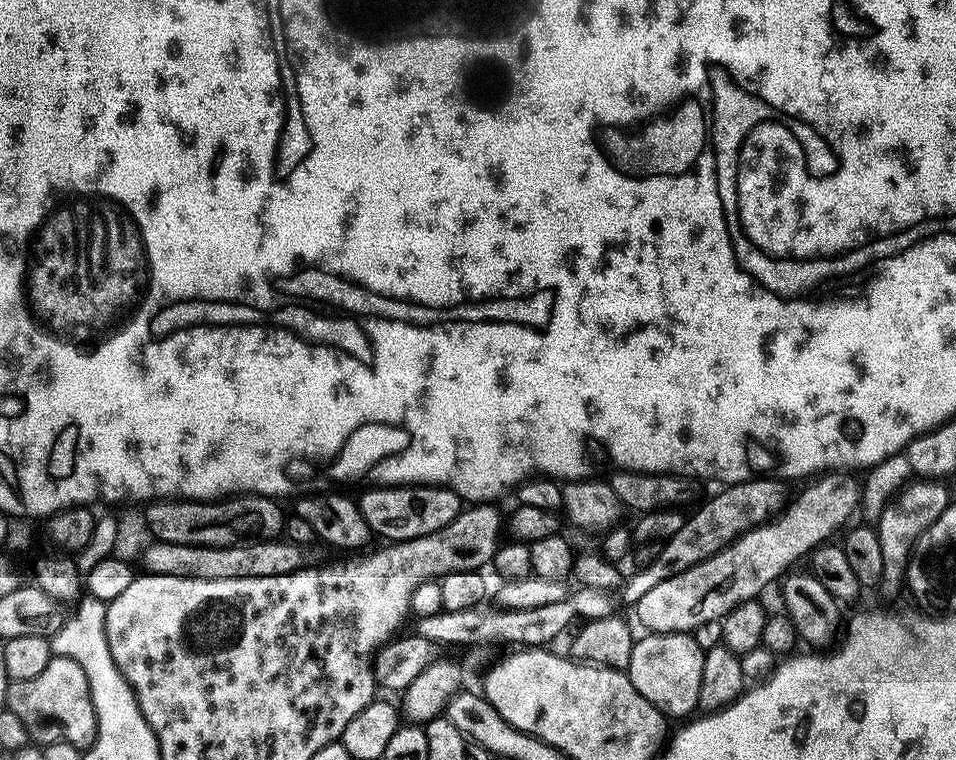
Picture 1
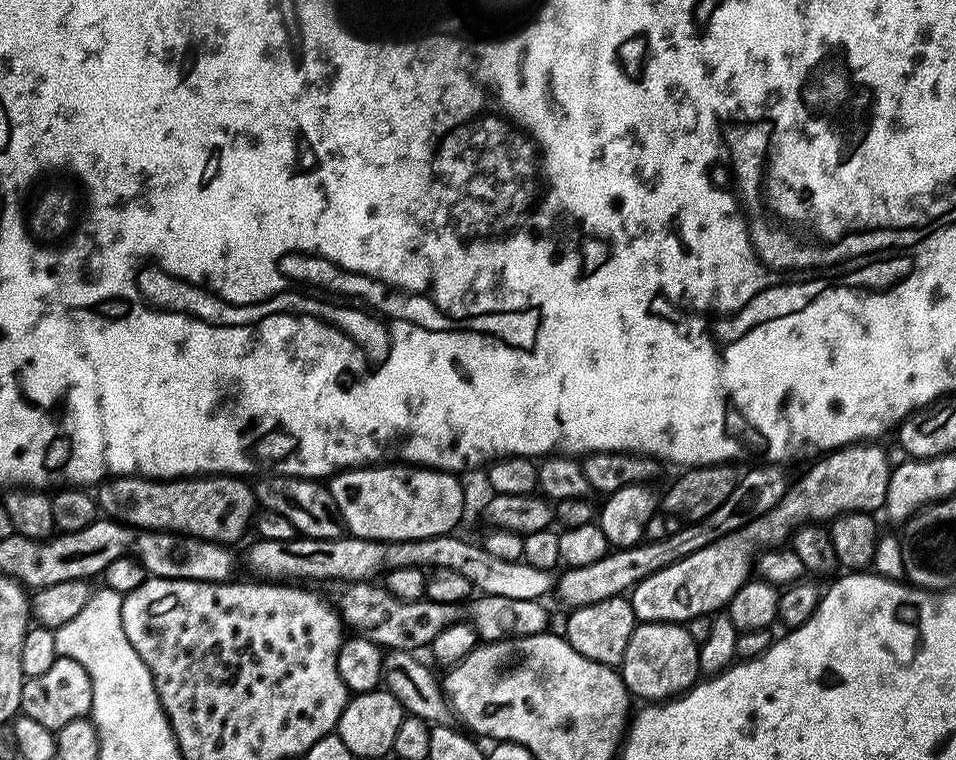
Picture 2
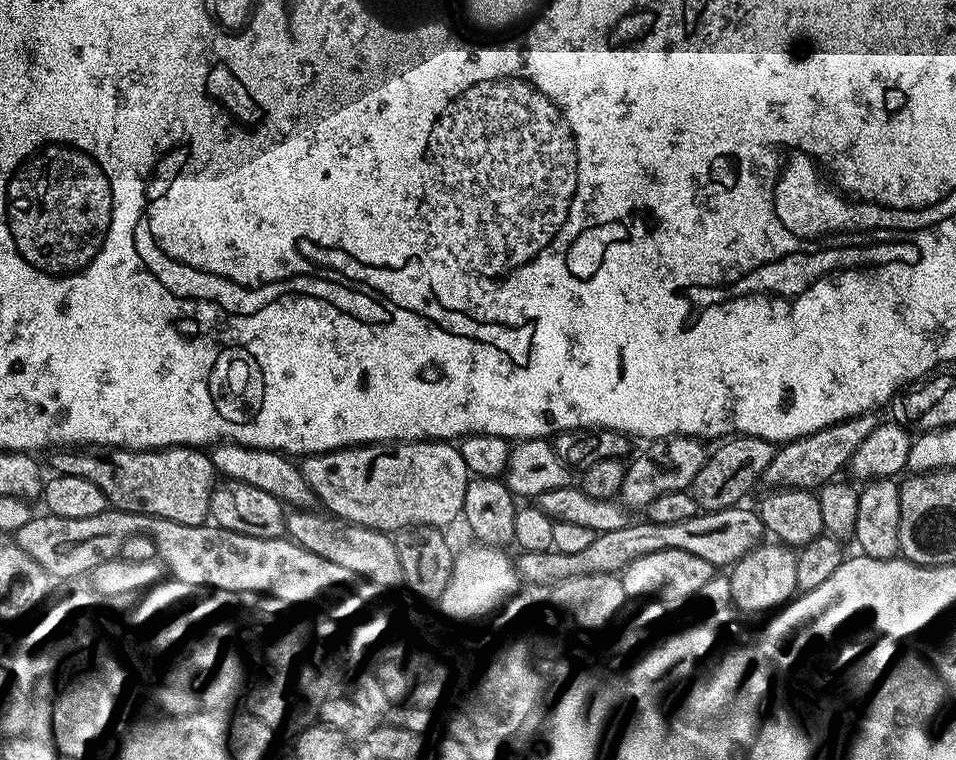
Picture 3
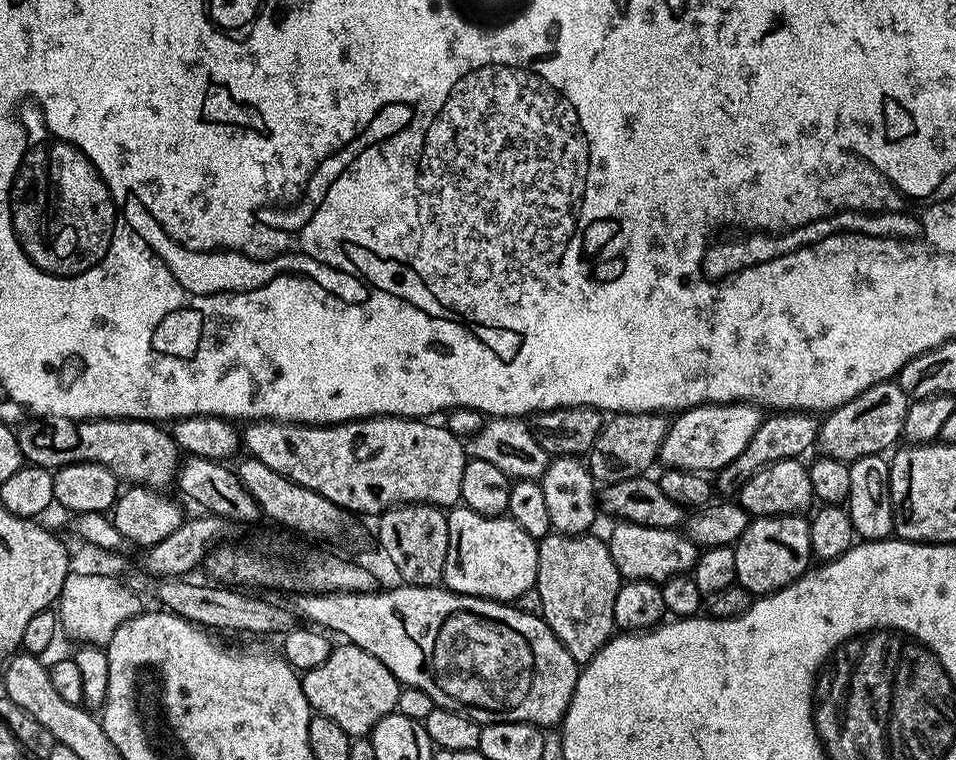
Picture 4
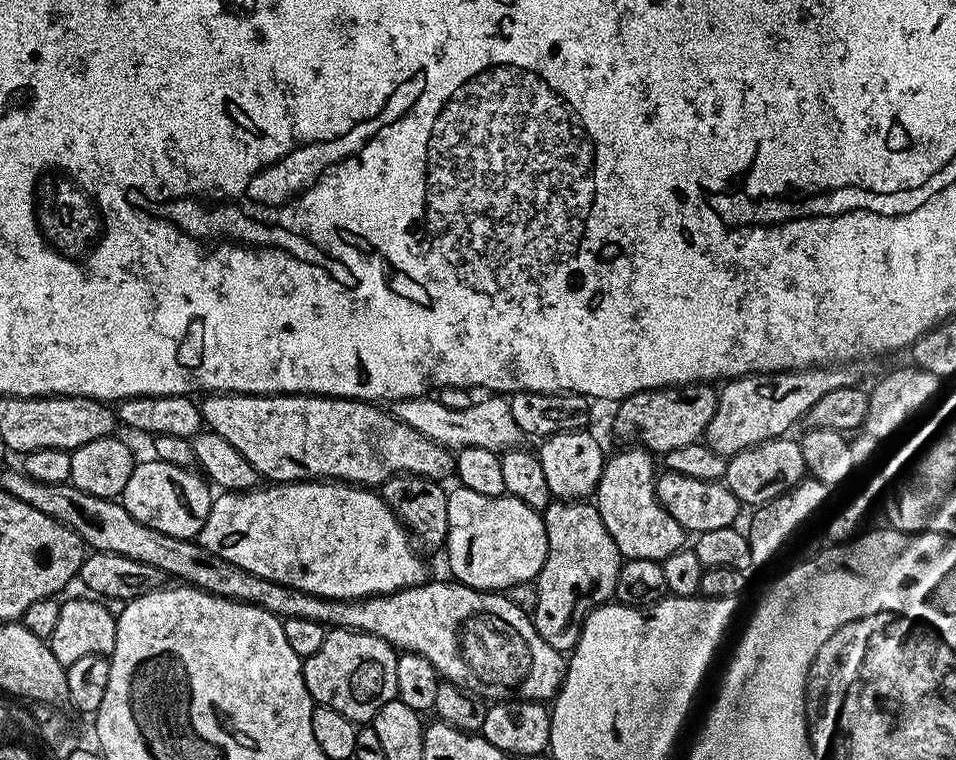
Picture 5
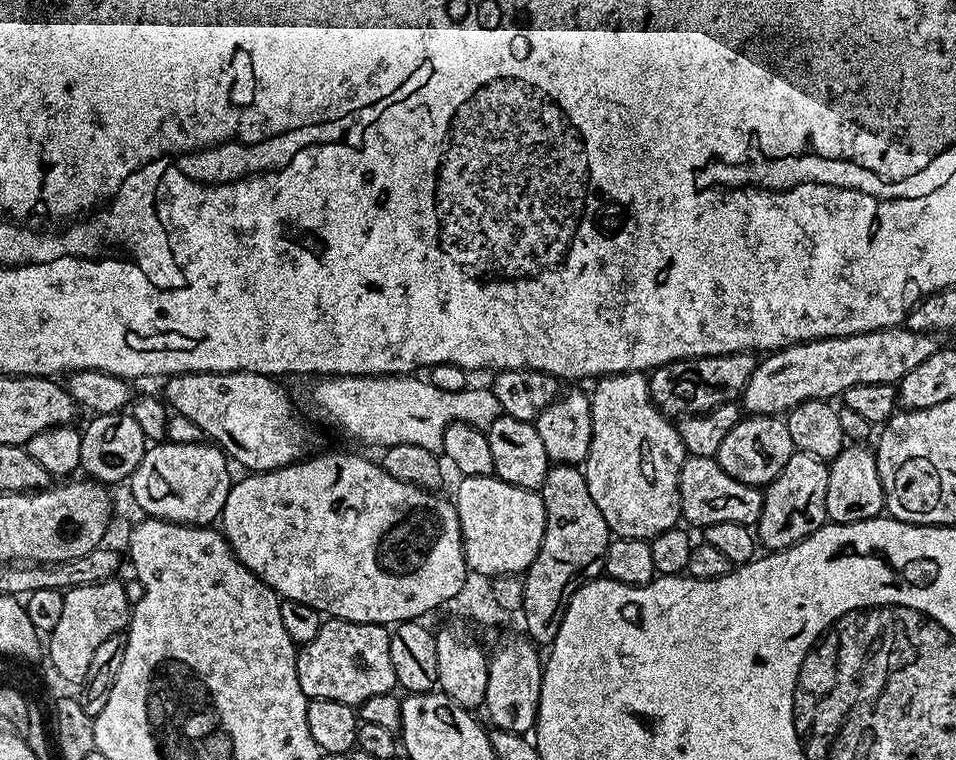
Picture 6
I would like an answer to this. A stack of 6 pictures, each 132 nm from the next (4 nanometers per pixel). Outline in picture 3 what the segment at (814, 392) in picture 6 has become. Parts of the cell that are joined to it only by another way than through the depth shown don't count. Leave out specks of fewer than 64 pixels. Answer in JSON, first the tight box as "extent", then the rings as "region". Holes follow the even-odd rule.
{"extent":[619,436,710,510],"region":[[[668,436],[664,440],[653,440],[638,452],[627,461],[619,494],[621,503],[630,510],[644,510],[662,494],[687,491],[710,455],[705,441],[695,436]]]}

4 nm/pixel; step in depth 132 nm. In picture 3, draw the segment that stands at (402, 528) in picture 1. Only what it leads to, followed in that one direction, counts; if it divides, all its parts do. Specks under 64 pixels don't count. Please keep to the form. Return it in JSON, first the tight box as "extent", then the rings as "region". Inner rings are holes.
{"extent":[299,440,470,534],"region":[[[401,440],[386,444],[357,444],[355,448],[339,448],[333,452],[315,452],[312,456],[303,457],[299,461],[299,466],[302,478],[306,478],[310,490],[314,490],[317,501],[331,515],[338,516],[342,520],[349,520],[349,522],[358,526],[366,526],[367,528],[373,528],[379,532],[389,534],[395,534],[400,529],[409,528],[410,526],[434,526],[435,528],[444,530],[447,529],[447,524],[452,524],[455,520],[459,521],[464,510],[466,490],[468,489],[468,481],[470,479],[466,462],[462,462],[462,454],[460,453],[459,447],[455,443],[442,440]]]}

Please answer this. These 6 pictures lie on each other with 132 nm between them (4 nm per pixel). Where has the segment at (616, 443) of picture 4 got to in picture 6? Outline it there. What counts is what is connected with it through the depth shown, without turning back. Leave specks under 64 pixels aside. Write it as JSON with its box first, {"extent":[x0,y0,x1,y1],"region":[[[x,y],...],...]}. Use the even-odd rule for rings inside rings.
{"extent":[648,352,757,418],"region":[[[750,352],[729,356],[699,356],[693,360],[675,360],[651,369],[648,389],[657,408],[669,418],[700,416],[714,411],[720,404],[736,402],[744,395],[746,382],[754,374],[757,357]]]}

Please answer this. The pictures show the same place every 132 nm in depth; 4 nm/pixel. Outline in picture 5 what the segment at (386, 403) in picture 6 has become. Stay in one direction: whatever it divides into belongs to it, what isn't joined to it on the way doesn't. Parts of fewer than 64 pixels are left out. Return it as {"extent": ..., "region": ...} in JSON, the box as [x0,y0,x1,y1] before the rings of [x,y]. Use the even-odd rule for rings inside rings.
{"extent":[394,394,525,454],"region":[[[488,394],[483,398],[485,400],[477,399],[470,406],[466,406],[466,410],[450,410],[450,406],[442,406],[438,398],[415,396],[409,400],[395,401],[394,415],[406,426],[418,430],[418,434],[443,444],[449,450],[481,448],[503,454],[509,448],[521,447],[525,435],[522,430],[518,430],[514,414],[510,414],[508,400],[500,394]]]}

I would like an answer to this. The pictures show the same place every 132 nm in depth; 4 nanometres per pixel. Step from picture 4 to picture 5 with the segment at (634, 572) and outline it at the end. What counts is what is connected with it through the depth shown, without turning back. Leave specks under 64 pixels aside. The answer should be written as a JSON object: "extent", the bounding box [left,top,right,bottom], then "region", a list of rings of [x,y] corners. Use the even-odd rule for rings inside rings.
{"extent":[594,446,686,561],"region":[[[632,446],[629,452],[616,452],[607,457],[604,462],[600,481],[596,486],[594,493],[594,503],[606,530],[610,530],[610,538],[614,538],[614,546],[618,546],[621,557],[624,560],[633,560],[634,558],[650,558],[651,560],[664,561],[670,558],[679,548],[685,547],[686,533],[670,514],[658,502],[656,497],[656,478],[658,475],[658,464],[654,461],[653,453],[639,447]]]}

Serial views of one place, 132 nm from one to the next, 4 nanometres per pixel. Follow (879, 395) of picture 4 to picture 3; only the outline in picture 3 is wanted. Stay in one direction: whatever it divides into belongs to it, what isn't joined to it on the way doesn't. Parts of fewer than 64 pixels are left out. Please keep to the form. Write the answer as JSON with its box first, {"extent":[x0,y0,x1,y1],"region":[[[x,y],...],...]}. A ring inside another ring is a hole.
{"extent":[762,412,878,489],"region":[[[863,412],[849,420],[838,422],[834,426],[826,426],[822,430],[814,430],[814,434],[806,434],[797,440],[781,443],[776,449],[770,466],[766,466],[762,477],[769,489],[774,488],[807,488],[819,489],[820,485],[835,480],[845,471],[856,448],[878,423],[872,412]]]}

